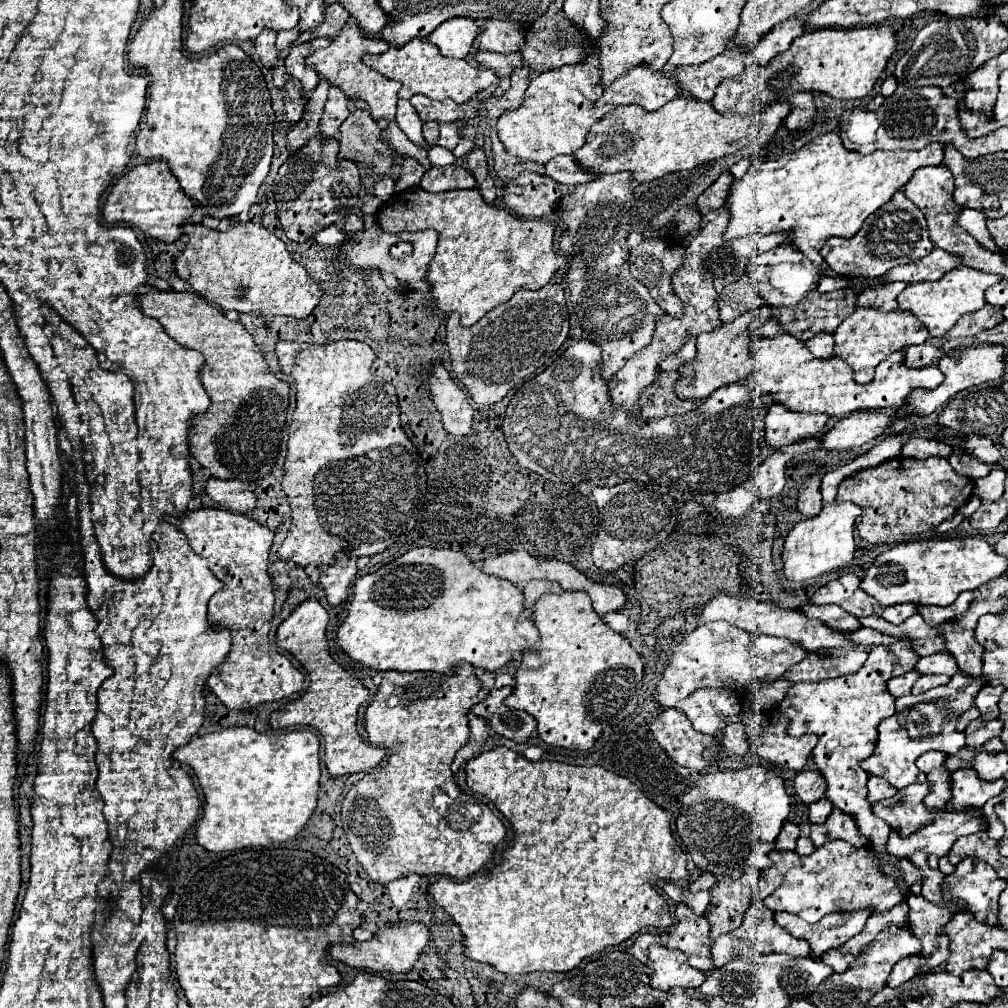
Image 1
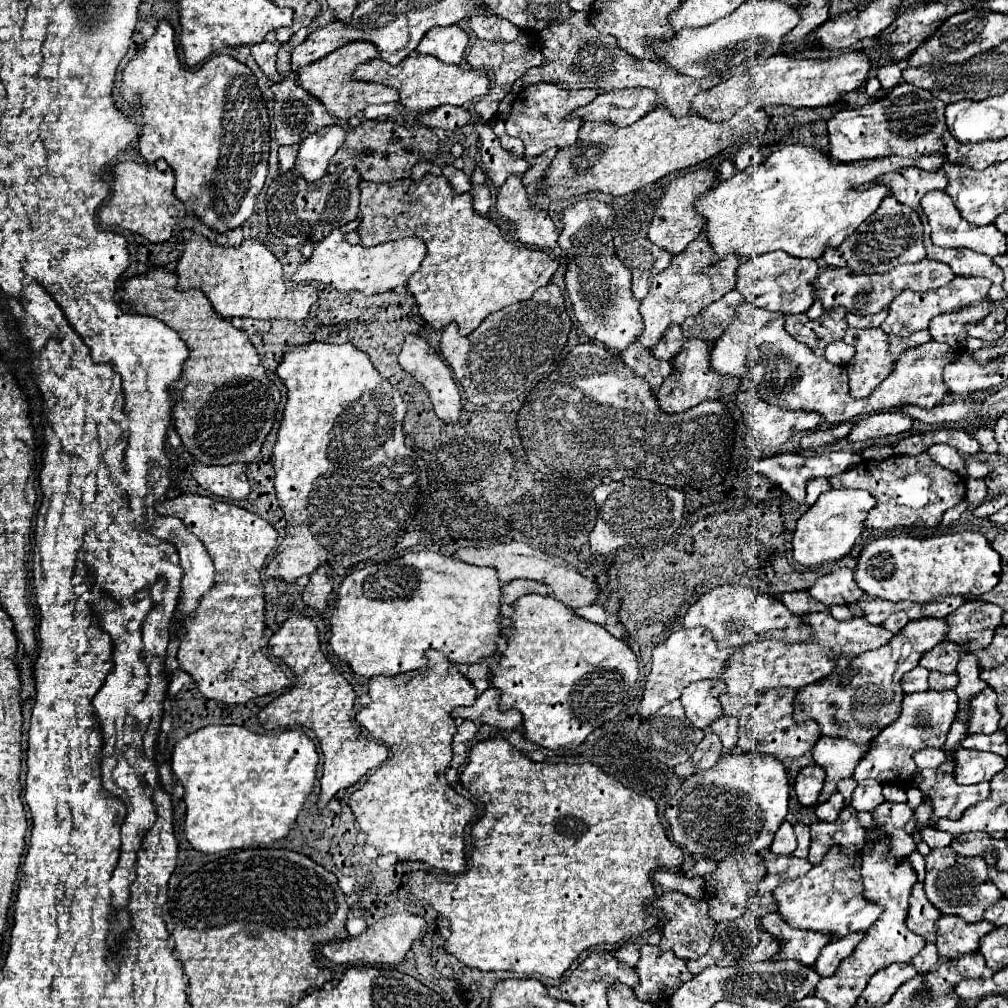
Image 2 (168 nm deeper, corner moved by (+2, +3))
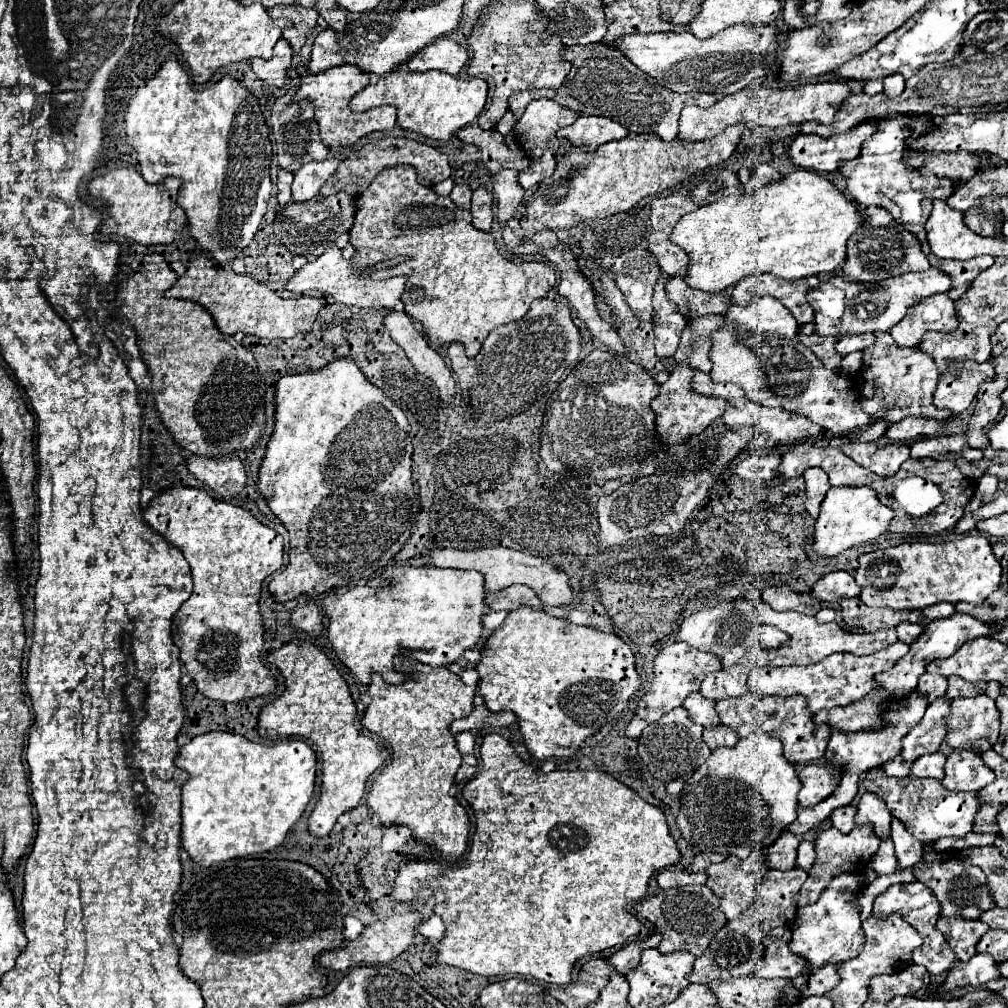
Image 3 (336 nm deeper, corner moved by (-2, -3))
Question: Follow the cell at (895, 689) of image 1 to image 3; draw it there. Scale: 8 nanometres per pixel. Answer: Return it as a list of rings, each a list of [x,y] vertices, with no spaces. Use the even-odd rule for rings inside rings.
[[[923,674],[923,678],[919,678],[917,690],[927,696],[927,702],[933,702],[935,698],[945,696],[945,692],[947,692],[947,678],[939,676],[939,674]]]

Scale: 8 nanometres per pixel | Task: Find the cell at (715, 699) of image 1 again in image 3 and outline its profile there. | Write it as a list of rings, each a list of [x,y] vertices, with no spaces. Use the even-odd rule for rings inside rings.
[[[693,692],[691,696],[687,696],[683,702],[683,708],[689,712],[689,718],[701,724],[703,728],[715,728],[721,724],[715,712],[715,702],[703,698],[699,692]]]

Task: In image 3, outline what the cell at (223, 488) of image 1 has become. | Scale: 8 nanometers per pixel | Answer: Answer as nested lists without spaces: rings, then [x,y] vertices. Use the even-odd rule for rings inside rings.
[[[227,454],[223,458],[197,458],[187,456],[187,468],[195,478],[203,480],[218,496],[229,498],[245,488],[245,470],[237,454]]]

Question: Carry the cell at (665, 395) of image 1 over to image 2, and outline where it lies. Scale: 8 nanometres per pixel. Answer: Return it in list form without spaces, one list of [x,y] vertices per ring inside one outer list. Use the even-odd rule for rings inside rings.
[[[639,342],[631,344],[623,354],[621,360],[635,372],[635,376],[643,378],[649,382],[653,394],[657,392],[657,388],[663,384],[663,380],[669,376],[671,372],[671,364],[665,360],[657,360],[651,352],[643,350]]]

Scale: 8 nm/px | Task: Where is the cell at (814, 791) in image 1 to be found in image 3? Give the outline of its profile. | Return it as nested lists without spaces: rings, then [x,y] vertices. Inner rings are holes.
[[[807,764],[799,772],[801,790],[799,790],[797,804],[807,808],[807,806],[815,806],[815,804],[823,802],[825,798],[829,798],[835,792],[835,788],[839,786],[841,776],[843,776],[841,766]]]

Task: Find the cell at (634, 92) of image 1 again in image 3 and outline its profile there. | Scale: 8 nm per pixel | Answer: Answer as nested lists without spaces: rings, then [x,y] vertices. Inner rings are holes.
[[[579,116],[571,126],[559,130],[559,138],[569,142],[573,148],[585,148],[585,152],[597,150],[601,144],[611,140],[621,140],[627,136],[627,130],[609,118],[597,116]]]

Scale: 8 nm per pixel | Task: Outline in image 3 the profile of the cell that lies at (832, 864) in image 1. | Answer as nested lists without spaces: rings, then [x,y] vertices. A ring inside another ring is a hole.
[[[850,872],[835,876],[831,884],[823,890],[821,898],[815,904],[803,906],[797,910],[797,922],[799,928],[793,928],[791,938],[791,950],[793,954],[799,954],[807,962],[807,970],[789,982],[801,992],[807,984],[807,978],[813,970],[825,966],[825,964],[839,964],[855,958],[863,950],[863,930],[859,920],[859,908],[855,904],[859,892],[861,892],[861,874]]]

